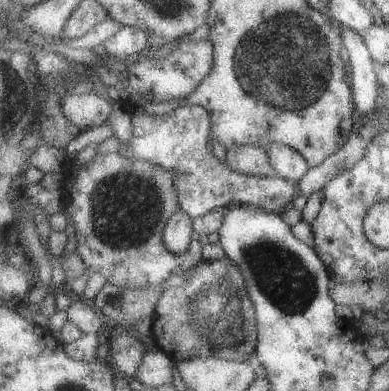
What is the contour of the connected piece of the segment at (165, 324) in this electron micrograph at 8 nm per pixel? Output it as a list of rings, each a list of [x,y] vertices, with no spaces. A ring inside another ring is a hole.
[[[228,254],[218,261],[203,260],[187,283],[169,289],[162,296],[154,320],[153,338],[178,363],[196,356],[248,361],[257,351],[256,312],[257,305],[240,265]]]

